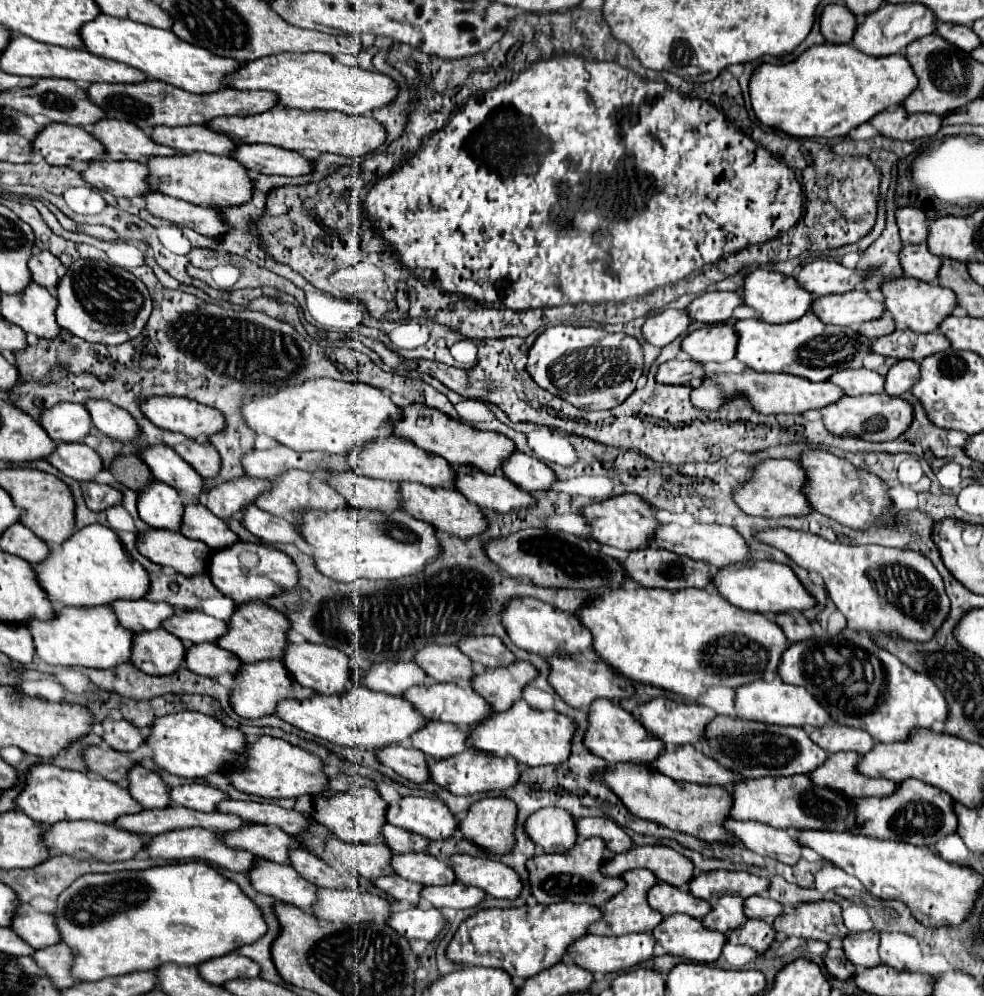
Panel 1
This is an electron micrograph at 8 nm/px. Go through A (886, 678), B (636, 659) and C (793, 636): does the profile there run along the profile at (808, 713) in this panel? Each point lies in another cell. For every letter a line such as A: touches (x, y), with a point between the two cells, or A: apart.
A: touches (811, 693)
B: touches (754, 681)
C: apart

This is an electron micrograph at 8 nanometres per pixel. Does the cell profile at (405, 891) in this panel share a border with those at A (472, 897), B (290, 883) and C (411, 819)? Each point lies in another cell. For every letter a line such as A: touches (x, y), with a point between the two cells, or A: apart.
A: touches (419, 894)
B: apart
C: apart

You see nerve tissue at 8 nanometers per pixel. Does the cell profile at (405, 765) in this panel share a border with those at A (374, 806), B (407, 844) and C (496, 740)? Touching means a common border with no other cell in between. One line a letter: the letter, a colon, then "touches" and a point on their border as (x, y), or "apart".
A: apart
B: apart
C: apart

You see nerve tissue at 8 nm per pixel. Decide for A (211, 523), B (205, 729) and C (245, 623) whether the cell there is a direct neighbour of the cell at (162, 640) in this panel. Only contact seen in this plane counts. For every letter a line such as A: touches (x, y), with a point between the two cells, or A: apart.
A: apart
B: apart
C: apart

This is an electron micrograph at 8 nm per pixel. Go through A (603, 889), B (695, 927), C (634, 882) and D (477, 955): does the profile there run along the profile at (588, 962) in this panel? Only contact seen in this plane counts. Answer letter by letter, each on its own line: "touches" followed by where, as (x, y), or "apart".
A: apart
B: touches (652, 938)
C: touches (617, 936)
D: touches (571, 942)

